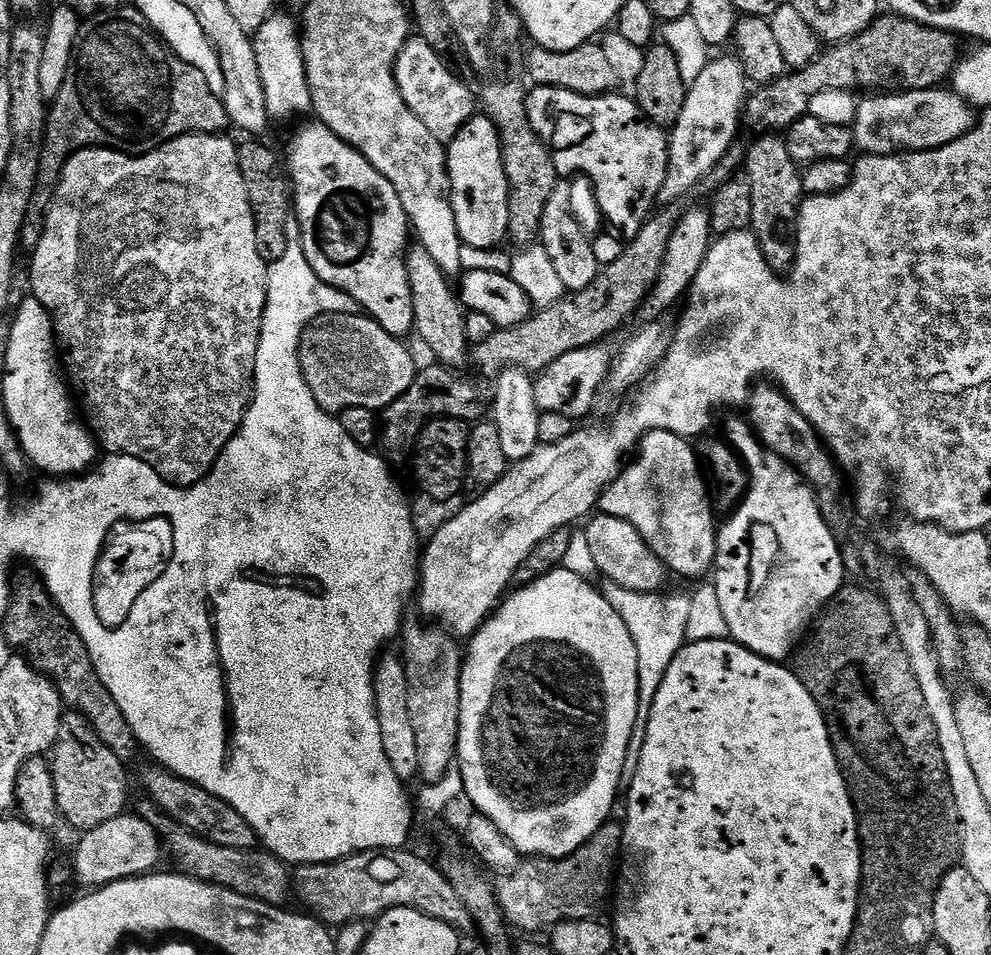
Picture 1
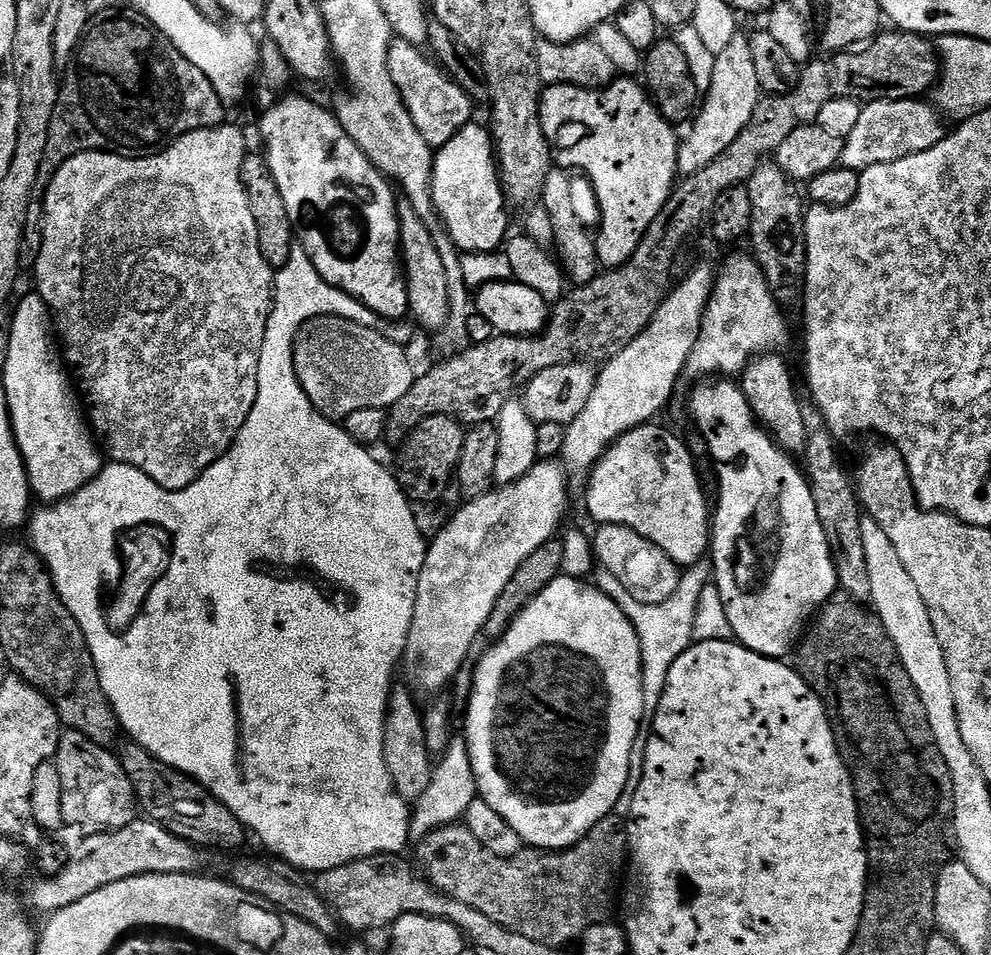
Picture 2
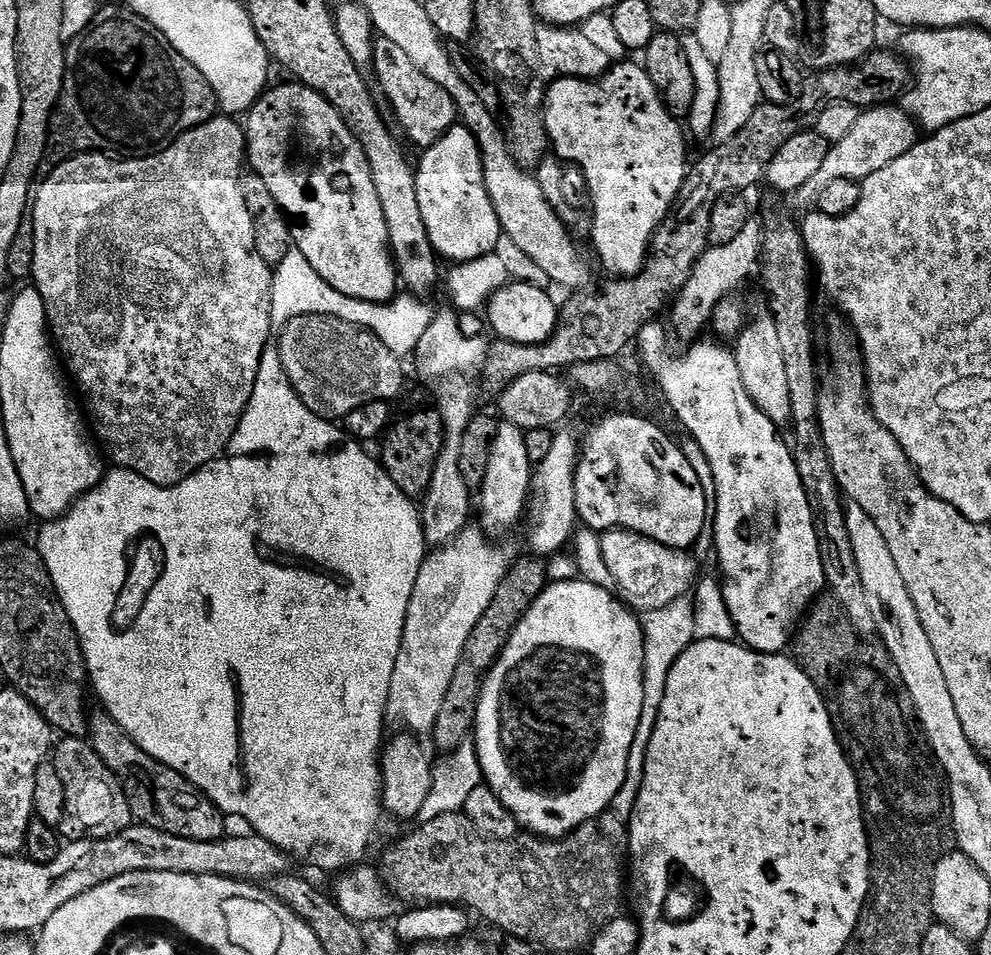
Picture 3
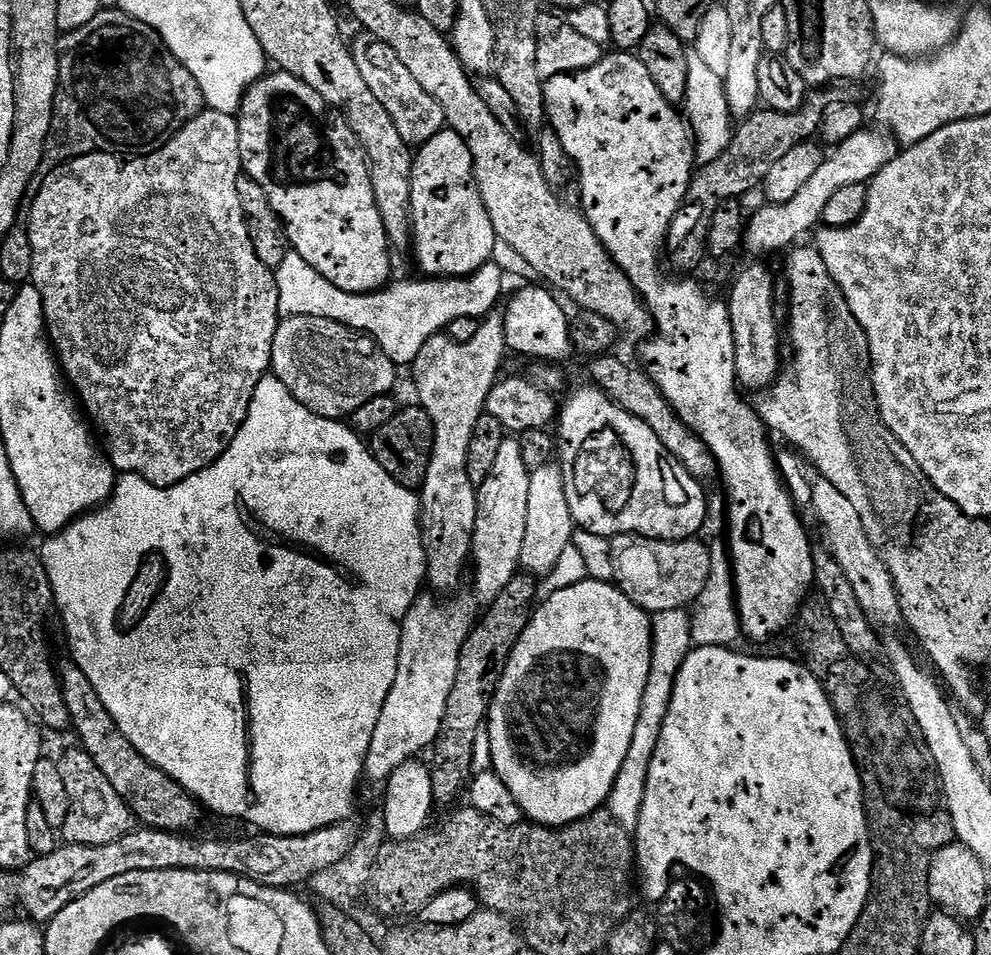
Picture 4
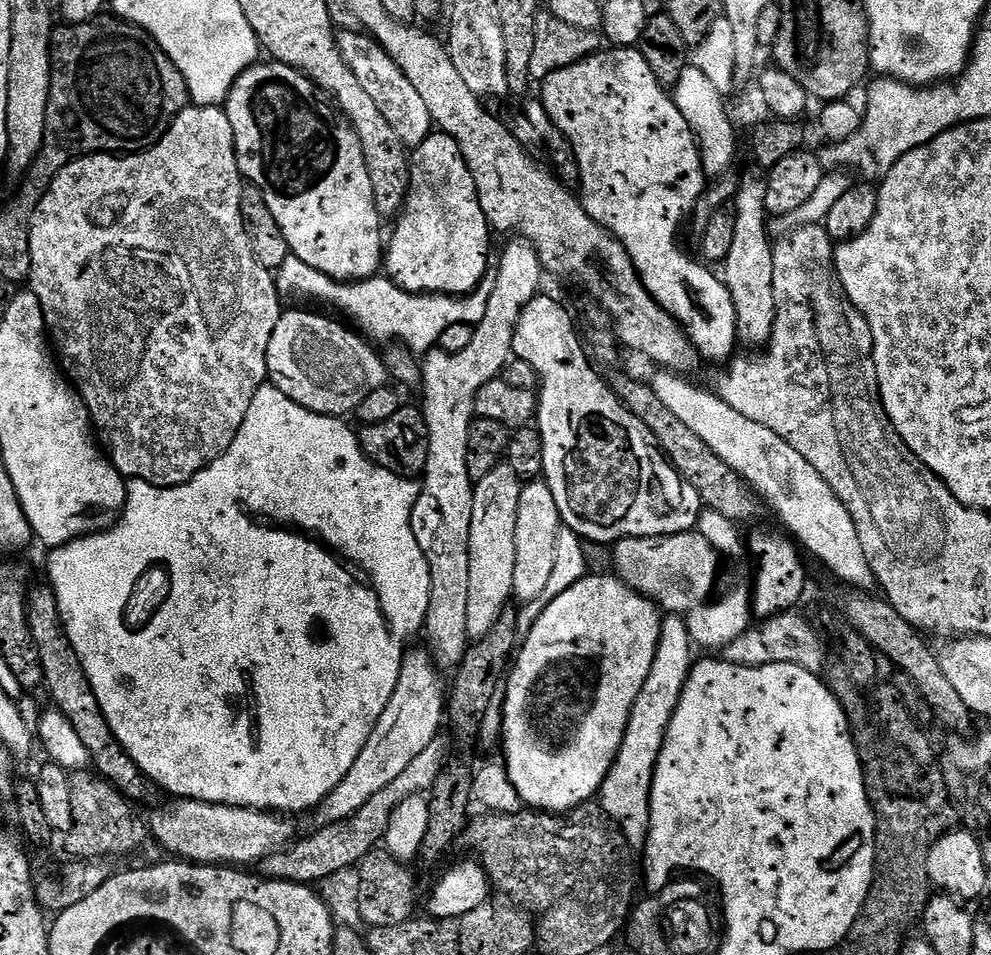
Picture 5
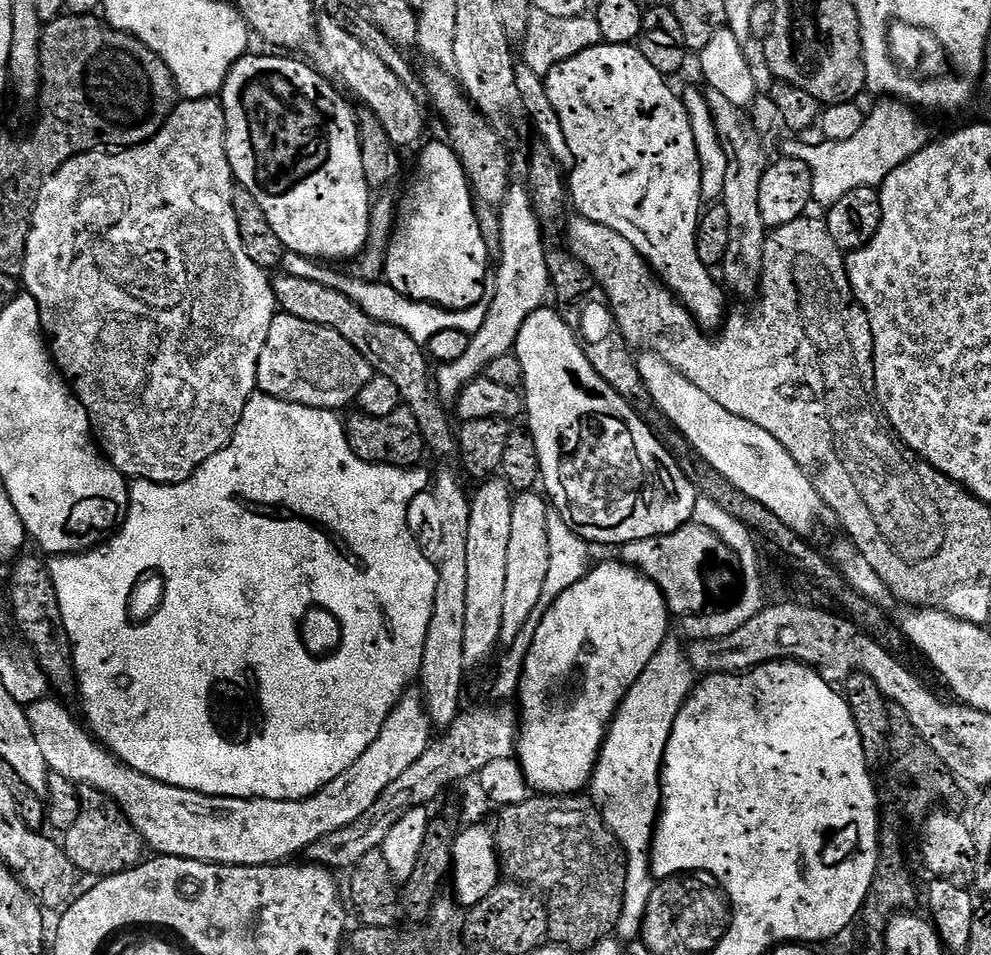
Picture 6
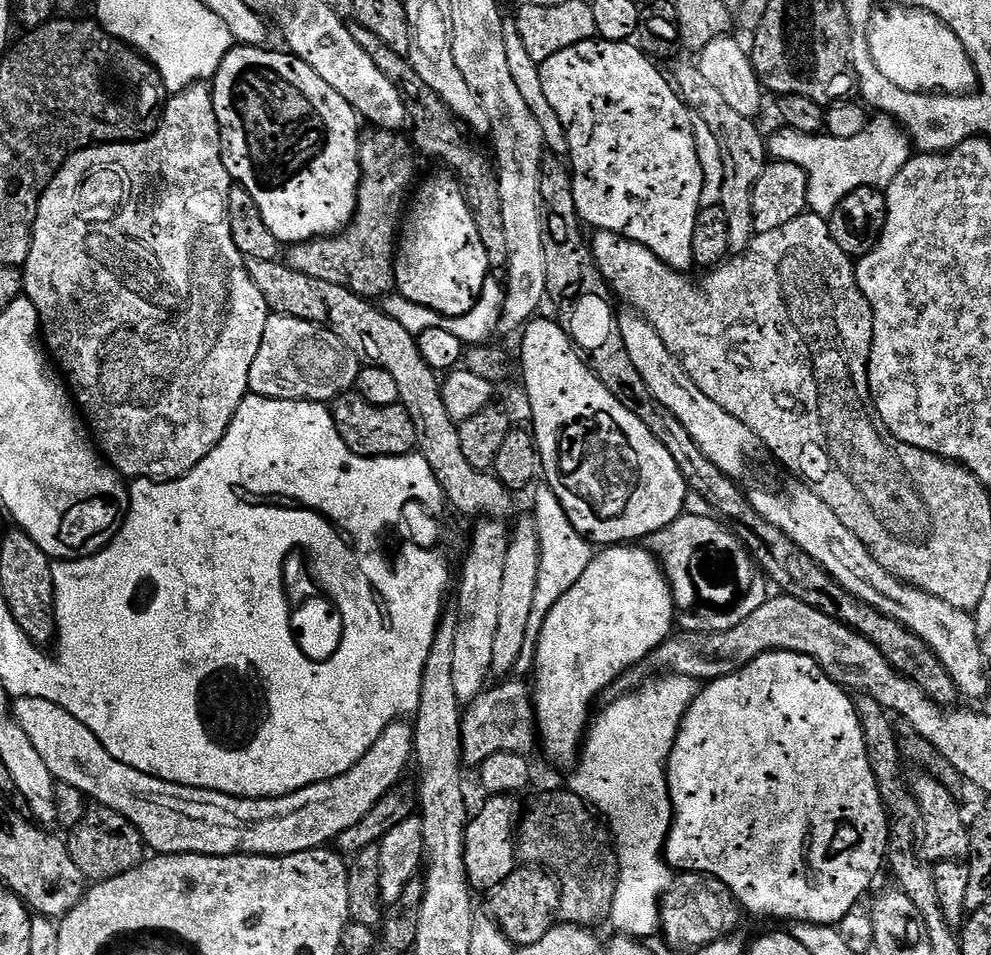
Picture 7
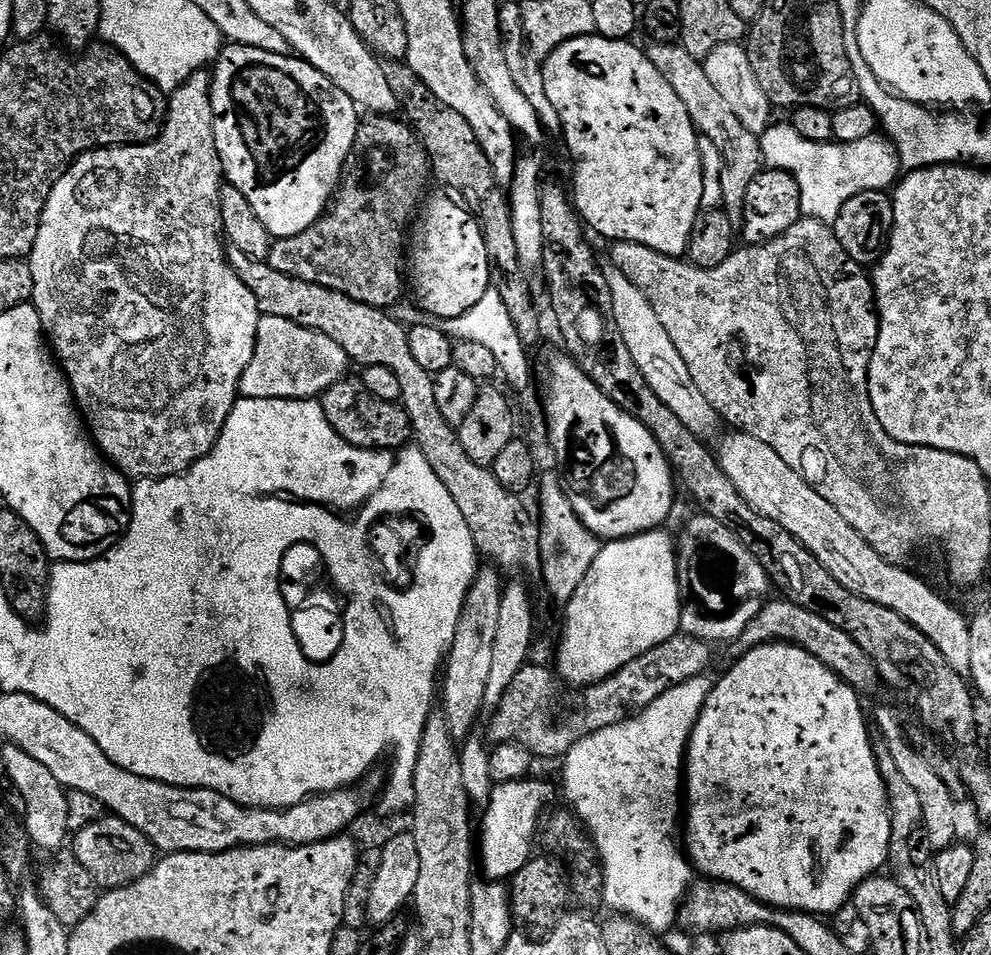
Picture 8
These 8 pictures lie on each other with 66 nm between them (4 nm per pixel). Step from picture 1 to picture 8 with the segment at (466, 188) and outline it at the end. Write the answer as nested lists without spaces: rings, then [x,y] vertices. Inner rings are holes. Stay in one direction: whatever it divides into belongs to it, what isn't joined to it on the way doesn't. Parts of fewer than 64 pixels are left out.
[[[436,196],[432,201],[429,199],[419,209],[410,229],[410,292],[416,295],[417,309],[420,312],[429,312],[442,319],[458,318],[466,314],[481,301],[494,280],[494,269],[488,262],[488,251],[482,238],[480,223],[467,208],[449,196]]]

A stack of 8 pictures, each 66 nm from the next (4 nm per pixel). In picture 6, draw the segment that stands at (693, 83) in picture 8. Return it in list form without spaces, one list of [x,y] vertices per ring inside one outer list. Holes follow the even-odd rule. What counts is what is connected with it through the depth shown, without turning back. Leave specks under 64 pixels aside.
[[[709,91],[707,98],[708,110],[714,118],[722,150],[726,150],[726,186],[722,203],[726,214],[730,214],[730,246],[726,246],[722,280],[738,295],[755,297],[760,289],[764,239],[769,234],[769,229],[765,228],[762,222],[760,191],[762,174],[766,174],[770,155],[768,156],[767,150],[764,149],[764,140],[760,137],[755,122],[747,116],[749,113],[745,109],[734,106],[734,102],[729,102],[724,95],[714,91]]]

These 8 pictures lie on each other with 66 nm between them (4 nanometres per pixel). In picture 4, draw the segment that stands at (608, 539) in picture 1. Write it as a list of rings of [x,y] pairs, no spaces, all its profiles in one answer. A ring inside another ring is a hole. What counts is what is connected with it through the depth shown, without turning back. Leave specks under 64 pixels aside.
[[[649,536],[611,537],[615,583],[643,612],[687,609],[696,603],[710,576],[711,554],[703,539],[655,540]]]

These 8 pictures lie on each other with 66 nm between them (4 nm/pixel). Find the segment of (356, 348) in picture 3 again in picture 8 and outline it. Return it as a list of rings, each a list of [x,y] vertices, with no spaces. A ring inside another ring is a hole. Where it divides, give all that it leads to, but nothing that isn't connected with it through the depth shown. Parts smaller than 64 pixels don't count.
[[[261,315],[258,322],[258,338],[254,346],[254,358],[242,374],[240,396],[250,398],[274,398],[275,400],[310,400],[323,397],[330,386],[349,375],[350,361],[346,350],[326,338],[326,334],[298,326],[286,318]]]

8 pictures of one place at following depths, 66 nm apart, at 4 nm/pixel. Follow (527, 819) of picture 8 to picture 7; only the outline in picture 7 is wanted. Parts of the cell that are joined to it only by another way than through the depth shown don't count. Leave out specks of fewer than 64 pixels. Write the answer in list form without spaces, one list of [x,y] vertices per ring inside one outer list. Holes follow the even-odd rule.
[[[515,795],[492,796],[480,808],[480,813],[473,815],[468,821],[468,829],[464,832],[464,857],[468,882],[473,889],[485,888],[491,890],[498,887],[503,880],[510,878],[510,874],[518,866],[518,825],[522,819],[522,804]]]

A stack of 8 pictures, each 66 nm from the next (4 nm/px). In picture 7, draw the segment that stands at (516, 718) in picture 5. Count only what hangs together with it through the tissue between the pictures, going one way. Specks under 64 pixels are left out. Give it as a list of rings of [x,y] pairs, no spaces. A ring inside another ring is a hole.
[[[608,546],[603,550],[597,551],[592,557],[590,566],[587,567],[582,578],[558,600],[555,608],[545,620],[545,626],[542,628],[540,642],[537,646],[537,658],[534,669],[534,703],[536,705],[536,723],[538,725],[538,740],[542,745],[542,752],[549,756],[560,768],[571,769],[579,761],[582,751],[582,745],[586,739],[586,733],[590,727],[590,721],[593,719],[592,703],[603,694],[607,688],[611,689],[616,681],[626,672],[631,672],[638,664],[643,664],[653,652],[659,648],[663,640],[667,640],[673,635],[672,619],[677,619],[678,609],[672,600],[672,591],[668,585],[668,579],[664,577],[664,571],[660,569],[660,564],[655,556],[643,546]]]

